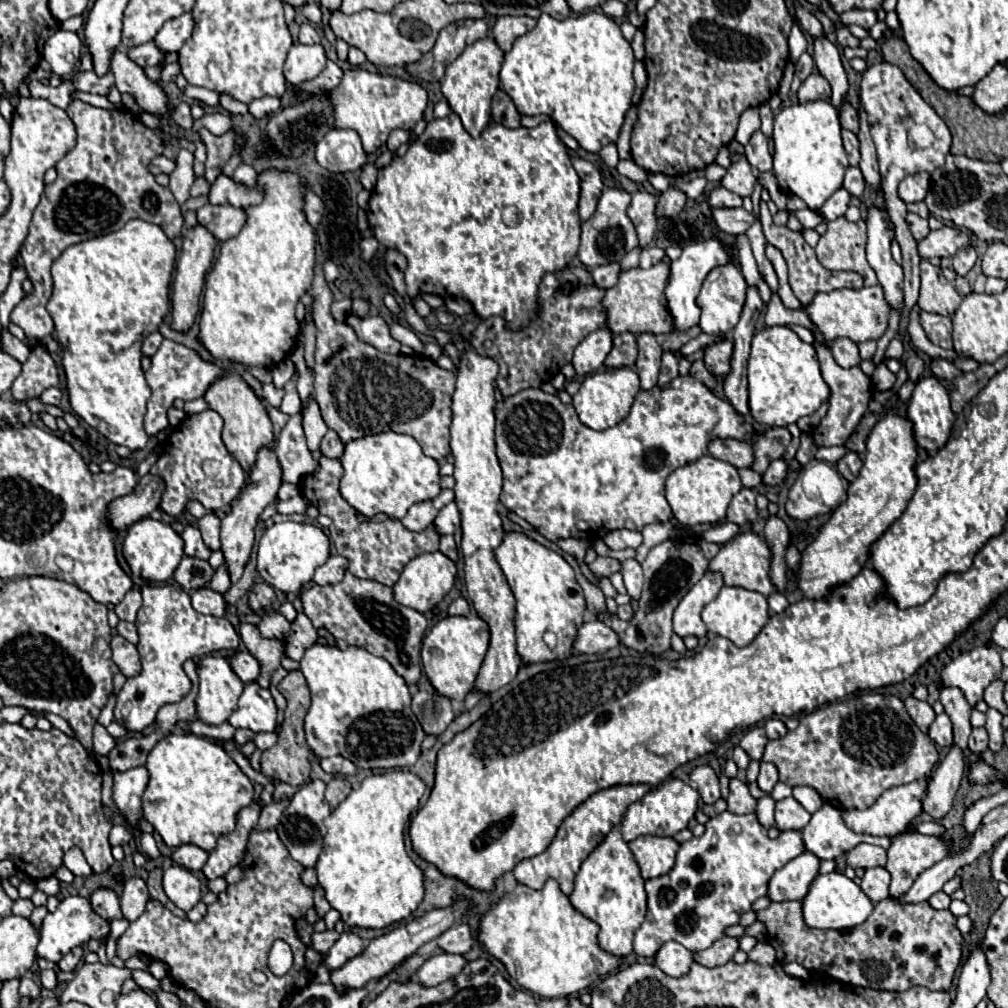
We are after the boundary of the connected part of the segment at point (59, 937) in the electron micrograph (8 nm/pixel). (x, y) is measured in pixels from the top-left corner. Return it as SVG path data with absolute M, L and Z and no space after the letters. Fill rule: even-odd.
M67 896L61 900L57 910L53 914L47 914L43 924L41 924L41 942L37 946L37 954L41 958L47 958L51 962L59 962L63 954L67 954L71 948L81 946L89 942L91 938L99 940L101 944L101 956L105 948L105 938L109 936L109 922L101 920L97 912L93 912L93 906L89 904L89 898L83 896Z

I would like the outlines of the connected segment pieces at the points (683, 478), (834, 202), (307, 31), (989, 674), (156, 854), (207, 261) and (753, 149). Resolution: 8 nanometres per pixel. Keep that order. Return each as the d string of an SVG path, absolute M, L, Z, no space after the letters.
M707 454L695 462L689 462L689 464L677 468L667 478L667 502L671 504L673 514L681 524L685 524L685 526L709 524L709 522L717 522L725 516L731 498L741 488L743 488L743 484L741 484L737 468L731 466L729 462L717 460Z
M839 188L823 206L821 206L821 214L827 222L843 216L847 212L847 206L849 206L849 200L851 200L851 194L845 190L845 188Z
M309 22L301 24L299 42L301 42L301 44L317 44L317 42L319 42L319 34L315 32L315 28L313 28Z
M983 644L983 646L977 646L973 650L967 650L953 658L943 670L941 670L941 684L943 686L953 686L953 688L959 688L969 706L975 708L977 702L983 700L983 692L985 688L993 682L993 680L999 680L1001 676L1001 670L1003 670L1003 664L1001 664L1001 654L995 646L989 646L989 644Z
M141 834L141 848L143 848L143 852L145 852L151 860L161 858L161 852L159 852L159 848L157 848L153 836L145 836L145 834Z
M199 224L195 228L187 228L183 234L183 250L177 260L173 294L171 294L171 328L177 332L189 332L191 326L195 324L195 318L199 314L199 298L205 284L205 274L211 268L215 246L217 240Z
M755 132L749 140L749 144L745 146L745 158L749 160L749 164L759 170L759 172L771 172L773 168L773 160L771 154L767 150L767 138L761 132Z

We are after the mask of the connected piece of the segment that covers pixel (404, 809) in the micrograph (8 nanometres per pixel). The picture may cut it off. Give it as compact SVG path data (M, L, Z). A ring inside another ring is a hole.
M385 770L381 774L367 776L357 790L353 790L325 820L327 834L323 838L323 852L317 860L317 878L325 888L325 898L335 908L343 922L361 928L385 928L393 922L407 918L425 892L423 870L409 858L405 850L405 826L411 814L417 810L421 796L425 794L425 782L409 770Z

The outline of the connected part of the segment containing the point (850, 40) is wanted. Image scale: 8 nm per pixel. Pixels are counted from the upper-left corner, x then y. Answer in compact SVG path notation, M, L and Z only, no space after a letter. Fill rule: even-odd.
M847 26L837 28L837 30L835 30L835 34L837 34L837 42L839 42L841 46L859 46L859 40L849 32L849 28L847 28Z

